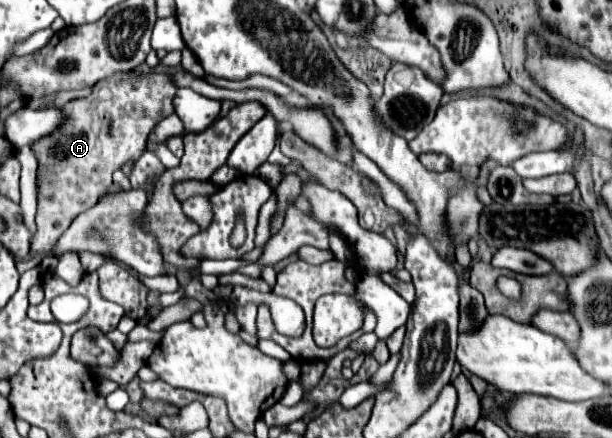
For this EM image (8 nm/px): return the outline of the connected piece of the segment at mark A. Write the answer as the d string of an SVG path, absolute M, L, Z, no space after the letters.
M127 71L127 73L123 73L123 75L111 75L111 79L101 79L99 83L95 83L91 95L73 99L73 101L69 101L69 103L63 105L63 111L67 111L67 123L63 125L63 131L55 131L55 135L45 135L43 141L31 143L31 149L33 149L33 153L35 153L35 157L37 157L37 163L39 163L39 169L37 169L37 235L35 235L33 243L31 243L33 255L37 255L39 251L49 251L49 249L55 245L55 241L59 239L59 235L71 225L71 221L73 221L79 213L91 209L91 207L97 203L97 199L113 185L113 173L115 173L117 169L121 169L125 163L135 163L135 161L143 155L145 145L147 145L147 137L149 137L151 129L153 129L161 119L165 119L167 115L173 113L173 97L175 97L175 91L177 91L177 85L173 83L173 79L171 79L169 73L143 73L143 75L137 75L135 71Z

